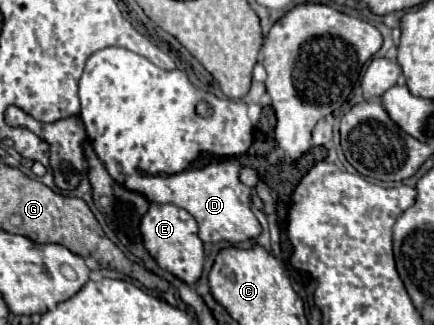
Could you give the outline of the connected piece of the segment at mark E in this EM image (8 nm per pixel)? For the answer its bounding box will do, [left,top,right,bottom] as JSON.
[140,204,204,284]

